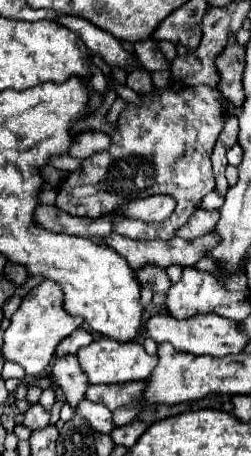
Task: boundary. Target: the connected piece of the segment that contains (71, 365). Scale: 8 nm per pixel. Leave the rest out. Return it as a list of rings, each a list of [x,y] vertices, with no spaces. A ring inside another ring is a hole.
[[[66,354],[62,358],[56,358],[50,378],[64,390],[68,404],[76,406],[84,398],[84,392],[88,388],[88,378],[80,370],[74,354]]]

